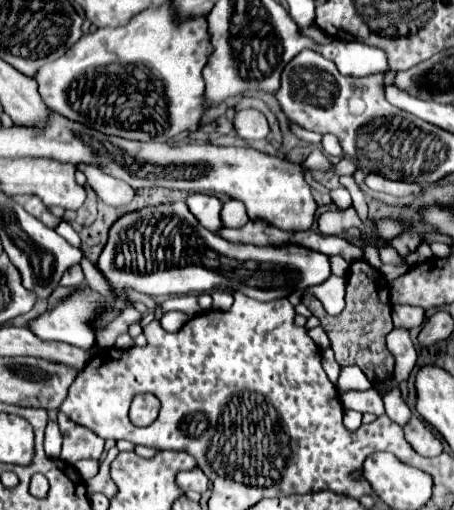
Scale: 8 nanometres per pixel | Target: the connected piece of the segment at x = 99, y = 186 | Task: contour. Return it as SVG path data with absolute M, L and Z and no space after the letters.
M77 166L79 170L85 172L87 176L87 184L97 192L97 196L109 204L109 206L125 206L133 200L135 190L125 184L123 180L117 180L109 174L105 174L101 168L97 166Z

